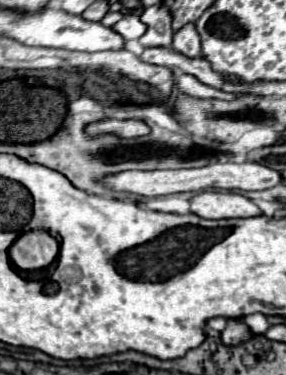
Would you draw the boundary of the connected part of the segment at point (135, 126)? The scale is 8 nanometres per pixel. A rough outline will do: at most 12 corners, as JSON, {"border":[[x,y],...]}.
{"border":[[110,119],[88,127],[90,135],[116,133],[120,137],[146,135],[142,121]]}

